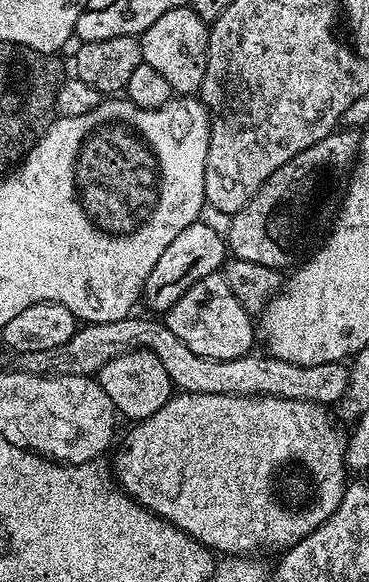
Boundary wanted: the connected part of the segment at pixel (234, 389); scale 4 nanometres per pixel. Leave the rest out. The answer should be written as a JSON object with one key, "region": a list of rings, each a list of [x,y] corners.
{"region":[[[131,315],[113,321],[92,325],[83,324],[75,328],[72,339],[68,343],[60,343],[60,347],[52,347],[52,351],[36,351],[25,354],[21,358],[21,368],[28,373],[43,375],[96,375],[112,359],[119,357],[130,349],[151,349],[164,363],[164,371],[168,371],[171,386],[184,393],[207,393],[208,395],[244,395],[245,397],[283,397],[284,399],[300,399],[314,401],[327,407],[341,402],[346,396],[346,388],[350,386],[350,370],[343,362],[329,361],[319,365],[297,365],[284,359],[276,359],[269,355],[254,357],[247,355],[236,359],[208,359],[204,355],[196,355],[196,351],[188,351],[176,335],[161,320],[149,321],[146,317]]]}

